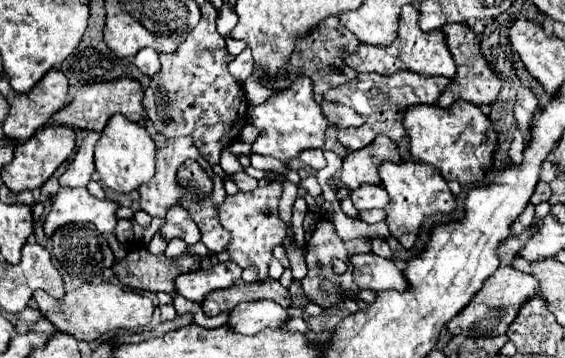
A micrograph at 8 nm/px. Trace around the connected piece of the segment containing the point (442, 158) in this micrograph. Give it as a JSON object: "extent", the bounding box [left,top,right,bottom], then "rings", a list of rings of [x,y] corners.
{"extent":[403,100,497,184],"rings":[[[457,100],[447,110],[439,108],[437,104],[415,104],[403,112],[403,126],[409,136],[409,150],[413,158],[435,166],[447,182],[473,184],[483,180],[491,168],[497,136],[491,120],[471,102]]]}

